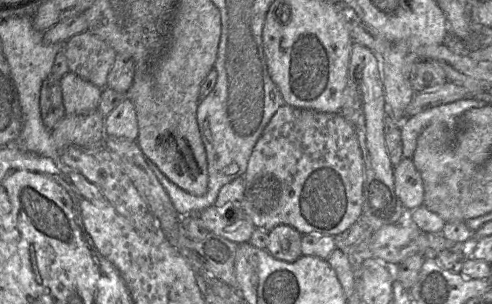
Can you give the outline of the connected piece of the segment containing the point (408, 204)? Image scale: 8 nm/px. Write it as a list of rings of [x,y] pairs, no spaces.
[[[403,158],[394,169],[395,192],[406,210],[423,205],[424,186],[413,159]]]

